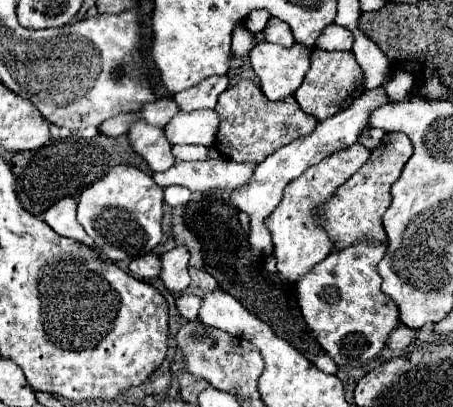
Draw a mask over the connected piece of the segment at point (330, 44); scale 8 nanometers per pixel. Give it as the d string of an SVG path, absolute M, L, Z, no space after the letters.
M330 24L322 36L318 38L318 48L324 48L324 50L352 50L352 32L346 30L346 28L340 28L338 24Z

